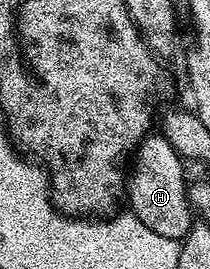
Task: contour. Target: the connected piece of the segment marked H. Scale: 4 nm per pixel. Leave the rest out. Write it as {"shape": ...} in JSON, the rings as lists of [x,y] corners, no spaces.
{"shape":[[[159,132],[148,133],[133,155],[133,165],[129,170],[129,199],[131,198],[129,210],[143,221],[145,228],[153,228],[157,236],[182,240],[191,231],[193,211],[189,201],[189,182],[188,179],[183,179],[183,166],[184,159],[176,154],[169,140],[165,140]]]}

